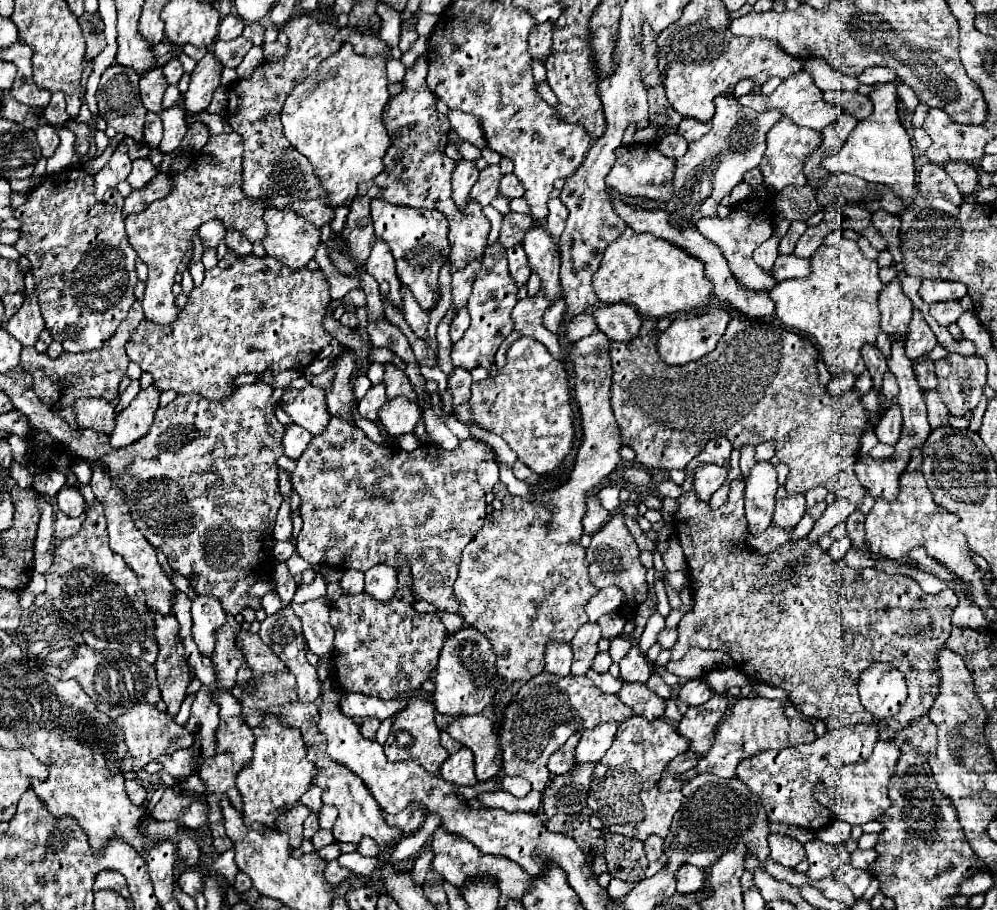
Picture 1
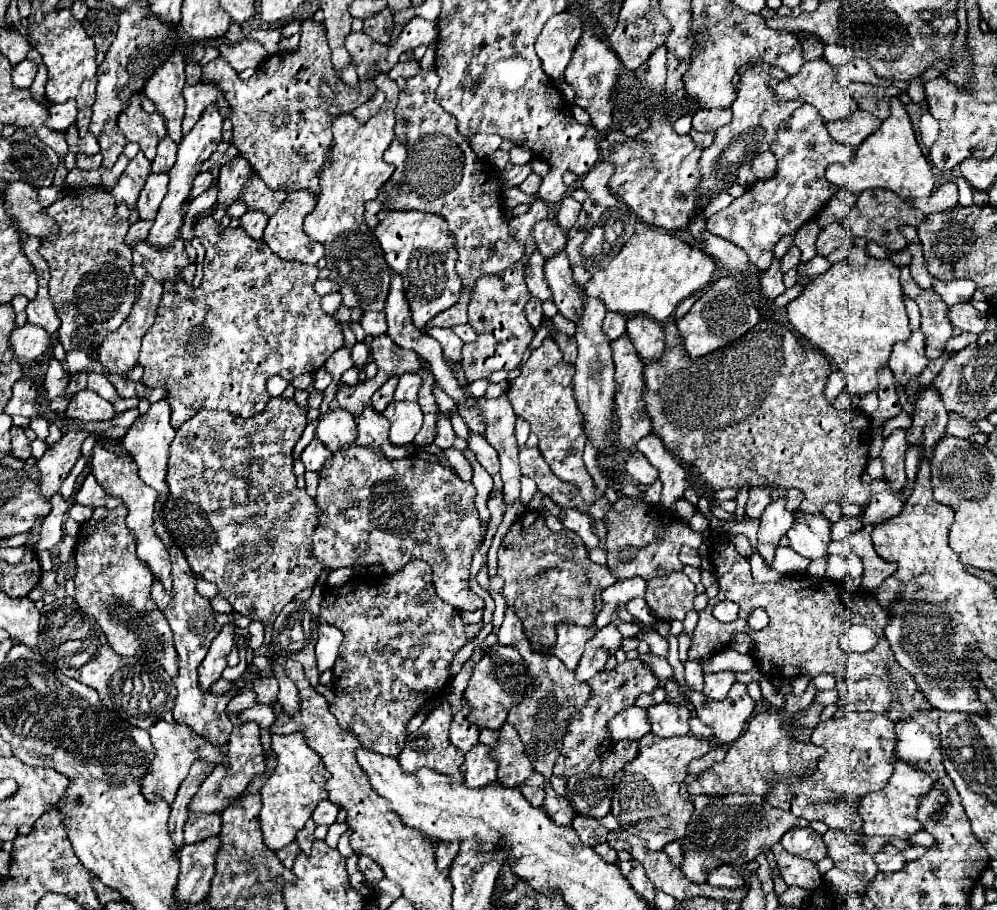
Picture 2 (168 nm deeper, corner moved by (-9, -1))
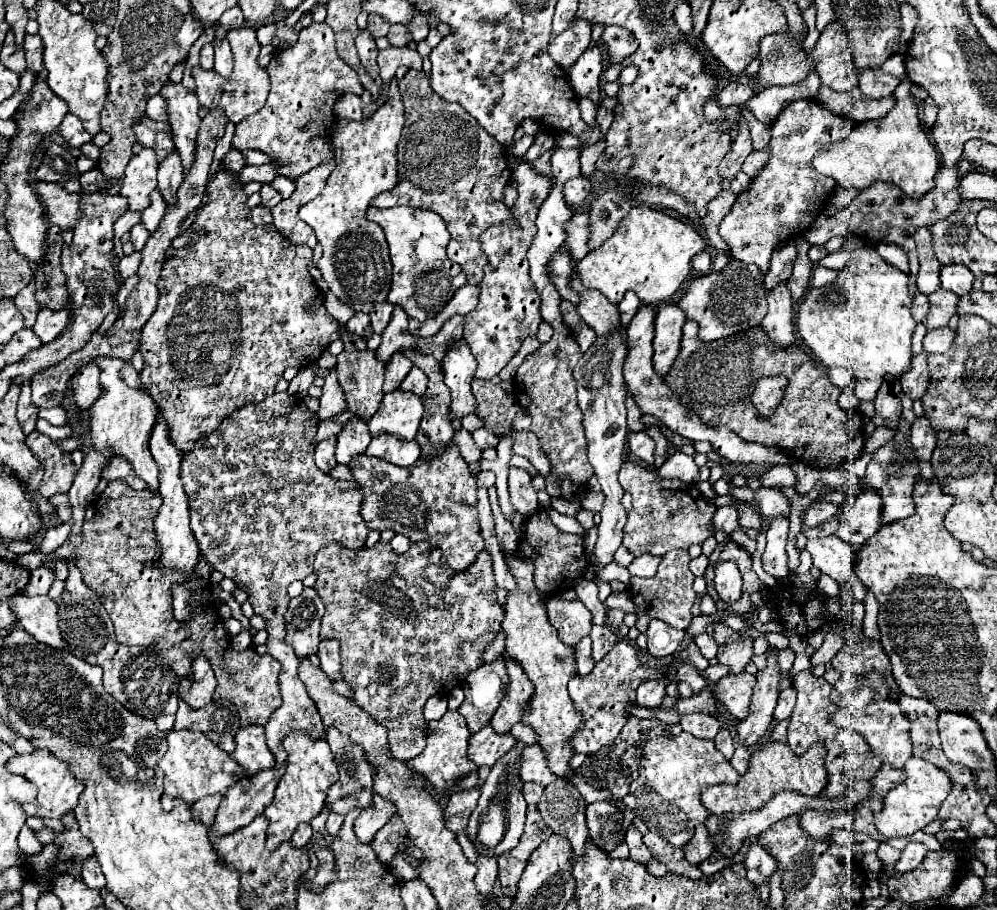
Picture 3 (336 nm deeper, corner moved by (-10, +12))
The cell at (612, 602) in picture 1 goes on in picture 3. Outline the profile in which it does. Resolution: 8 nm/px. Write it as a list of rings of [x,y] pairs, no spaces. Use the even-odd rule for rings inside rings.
[[[643,554],[643,556],[637,556],[629,566],[629,574],[631,576],[641,576],[641,578],[653,578],[657,566],[659,566],[661,558],[657,556],[651,556],[651,554]]]

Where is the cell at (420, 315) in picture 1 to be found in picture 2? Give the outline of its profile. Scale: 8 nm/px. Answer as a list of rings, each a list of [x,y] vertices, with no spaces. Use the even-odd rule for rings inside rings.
[[[430,329],[430,335],[442,345],[442,349],[444,349],[444,357],[448,359],[448,365],[452,367],[452,365],[458,365],[460,361],[462,361],[462,355],[460,355],[460,351],[462,351],[462,339],[458,337],[458,335],[454,335],[452,333],[452,329]]]

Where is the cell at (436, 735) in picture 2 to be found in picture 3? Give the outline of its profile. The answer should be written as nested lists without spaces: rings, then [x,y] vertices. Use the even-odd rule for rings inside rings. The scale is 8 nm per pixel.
[[[447,710],[443,718],[439,720],[433,720],[429,722],[427,726],[427,746],[425,750],[417,756],[417,758],[411,758],[407,762],[407,766],[419,774],[423,774],[435,790],[439,790],[439,794],[443,794],[443,786],[447,786],[447,782],[453,782],[453,778],[459,774],[469,774],[475,766],[475,762],[471,762],[467,758],[467,740],[469,740],[471,732],[467,730],[465,726],[465,720],[461,718],[461,714],[457,710]]]

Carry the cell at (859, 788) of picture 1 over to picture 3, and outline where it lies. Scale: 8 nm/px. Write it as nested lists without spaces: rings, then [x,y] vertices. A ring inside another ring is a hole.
[[[911,756],[907,760],[907,764],[903,766],[903,772],[905,772],[905,780],[885,794],[881,810],[877,810],[873,814],[875,828],[887,838],[909,836],[917,830],[923,830],[929,822],[933,822],[937,818],[939,804],[943,802],[943,798],[947,796],[947,790],[951,788],[947,774],[943,770],[939,770],[937,766],[933,766],[931,762],[925,762],[921,758]]]

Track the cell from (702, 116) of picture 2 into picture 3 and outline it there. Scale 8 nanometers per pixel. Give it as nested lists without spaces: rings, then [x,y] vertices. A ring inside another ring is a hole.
[[[731,82],[725,88],[719,90],[717,94],[717,102],[719,106],[741,106],[745,104],[751,96],[755,94],[755,90],[749,84],[739,84],[739,82]]]

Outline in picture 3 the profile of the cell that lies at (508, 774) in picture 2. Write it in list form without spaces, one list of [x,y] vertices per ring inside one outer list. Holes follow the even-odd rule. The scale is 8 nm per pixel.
[[[539,744],[525,746],[525,750],[521,752],[519,764],[521,764],[519,776],[523,782],[539,782],[539,784],[547,786],[555,780],[555,774],[547,768],[543,750],[539,750]]]

